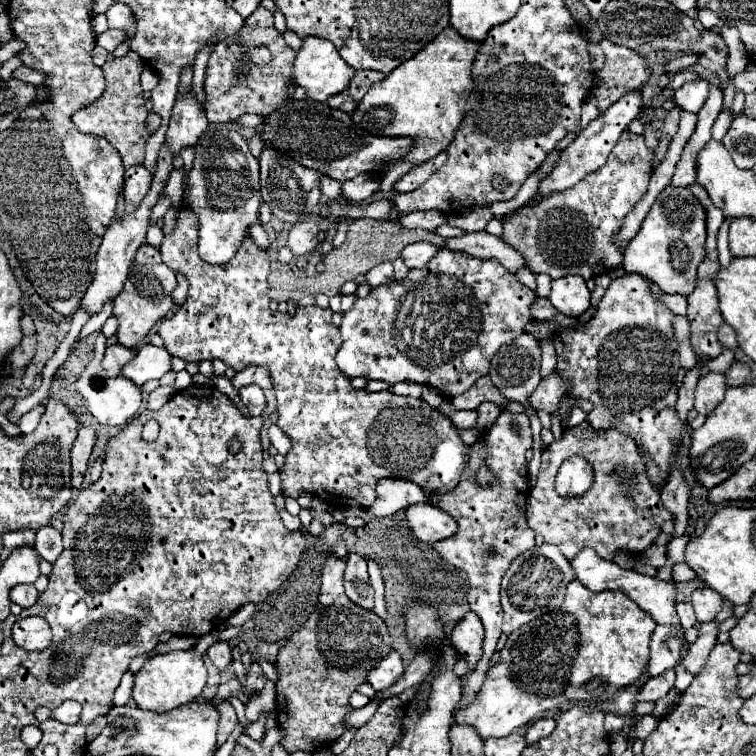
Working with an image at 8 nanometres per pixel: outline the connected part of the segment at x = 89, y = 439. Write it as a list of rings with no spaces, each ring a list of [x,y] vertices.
[[[85,426],[79,428],[79,436],[77,436],[77,440],[71,448],[71,466],[73,466],[71,484],[73,486],[81,486],[81,482],[83,482],[83,476],[87,472],[87,462],[89,462],[91,450],[95,446],[95,440],[97,440],[97,434],[95,434],[93,428],[85,428]]]

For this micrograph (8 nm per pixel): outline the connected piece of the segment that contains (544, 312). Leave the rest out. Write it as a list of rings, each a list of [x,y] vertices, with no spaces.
[[[537,298],[533,308],[531,308],[531,314],[533,314],[535,320],[551,320],[557,312],[555,312],[553,304],[547,298]]]

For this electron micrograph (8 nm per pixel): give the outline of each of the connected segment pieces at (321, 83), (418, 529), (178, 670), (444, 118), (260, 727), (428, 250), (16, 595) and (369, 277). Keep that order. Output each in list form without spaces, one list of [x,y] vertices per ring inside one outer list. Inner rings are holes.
[[[307,38],[303,40],[303,48],[297,52],[297,58],[295,58],[295,82],[299,86],[303,86],[307,90],[307,96],[313,98],[313,100],[319,100],[319,102],[325,102],[327,98],[335,96],[335,94],[341,94],[351,78],[355,76],[355,68],[351,68],[333,48],[331,42],[327,40],[319,40],[319,38]]]
[[[415,504],[407,508],[407,520],[417,540],[435,544],[457,534],[457,522],[441,508],[429,504]]]
[[[201,638],[191,650],[175,650],[165,654],[153,654],[143,668],[133,676],[133,700],[139,708],[151,712],[169,712],[181,704],[189,704],[201,696],[207,682],[207,668],[203,664],[203,654],[207,650],[207,640]]]
[[[447,26],[431,44],[407,60],[407,64],[401,64],[391,76],[385,76],[375,88],[367,90],[367,96],[351,114],[355,124],[379,136],[413,138],[415,146],[405,160],[425,162],[435,158],[447,148],[461,124],[465,102],[473,90],[471,66],[479,46],[479,42],[467,40],[455,28]]]
[[[262,713],[257,722],[253,722],[251,724],[251,728],[247,728],[247,730],[243,730],[251,740],[263,740],[263,736],[265,736],[265,720],[267,720],[267,714]]]
[[[415,242],[415,244],[409,244],[407,248],[403,248],[401,258],[409,270],[411,268],[423,268],[437,254],[437,250],[439,248],[431,242]]]
[[[17,584],[11,588],[9,596],[11,596],[13,604],[19,604],[21,608],[31,608],[37,602],[39,592],[35,590],[33,584]]]
[[[381,262],[379,266],[375,266],[373,270],[369,270],[365,274],[365,282],[369,284],[369,288],[377,288],[381,284],[391,284],[395,278],[393,278],[393,264],[387,264],[387,262]]]

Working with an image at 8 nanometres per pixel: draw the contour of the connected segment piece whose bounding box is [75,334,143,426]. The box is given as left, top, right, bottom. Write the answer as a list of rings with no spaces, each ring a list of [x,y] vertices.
[[[99,334],[97,342],[95,342],[95,356],[93,360],[89,362],[89,366],[83,370],[83,374],[77,378],[75,382],[75,390],[79,392],[79,396],[83,398],[85,402],[85,408],[89,410],[89,414],[99,422],[99,424],[105,424],[105,426],[125,426],[127,422],[131,422],[139,408],[141,408],[141,402],[143,402],[143,396],[141,396],[141,388],[137,384],[133,384],[131,380],[127,380],[125,376],[111,376],[111,378],[105,378],[101,380],[99,378],[99,364],[105,356],[105,336]]]

